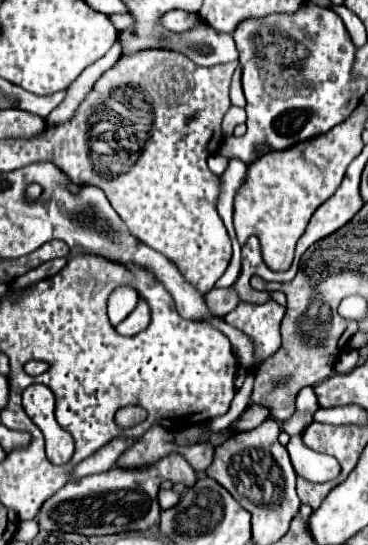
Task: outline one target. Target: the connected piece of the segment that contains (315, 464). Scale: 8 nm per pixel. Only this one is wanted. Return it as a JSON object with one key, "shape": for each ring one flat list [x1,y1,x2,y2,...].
{"shape":[[300,435,290,437,290,443,286,445,286,449,290,453,296,475,306,481,330,481,340,473,340,465,334,457,308,449,302,443]]}

